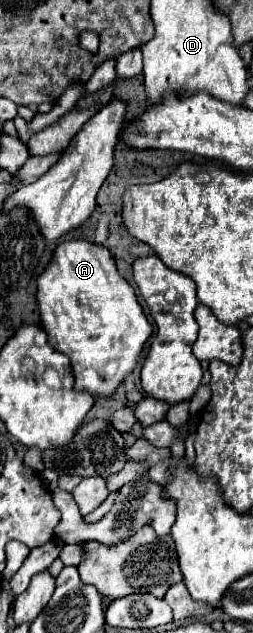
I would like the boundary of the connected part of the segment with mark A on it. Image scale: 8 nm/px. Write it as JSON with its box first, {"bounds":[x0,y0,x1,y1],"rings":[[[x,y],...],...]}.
{"bounds":[36,238,152,396],"rings":[[[72,238],[54,248],[54,256],[36,280],[36,302],[48,343],[72,362],[76,388],[110,396],[138,364],[152,326],[144,316],[134,288],[118,274],[108,248]]]}

